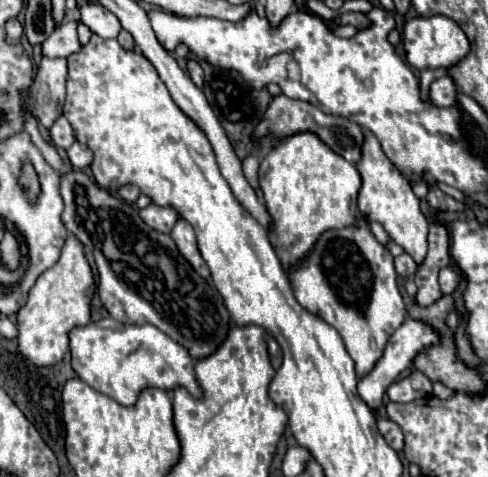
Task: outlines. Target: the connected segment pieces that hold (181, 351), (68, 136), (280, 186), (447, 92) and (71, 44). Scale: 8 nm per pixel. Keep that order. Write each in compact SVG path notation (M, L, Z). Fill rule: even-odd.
M103 318L87 326L75 326L69 332L69 350L77 376L123 406L133 404L133 400L137 400L137 392L145 386L157 386L163 390L183 386L193 396L201 394L193 370L195 362L189 352L151 324L135 326Z
M61 116L61 118L53 124L53 128L49 130L49 134L51 134L51 142L53 142L57 148L63 148L63 150L67 150L67 148L75 142L75 132L73 132L73 128L71 128L71 124L67 122L65 116Z
M297 132L289 138L275 140L263 154L259 182L269 214L277 228L269 234L283 268L301 260L317 242L317 236L329 228L343 228L357 218L357 192L361 176L353 164L335 154L317 134Z
M447 74L439 80L435 80L429 88L429 98L433 100L433 104L437 106L453 106L457 102L457 88L455 88L455 82L453 78Z
M65 22L61 24L45 42L43 42L43 56L67 58L73 52L81 50L79 38L77 38L77 26L79 22Z

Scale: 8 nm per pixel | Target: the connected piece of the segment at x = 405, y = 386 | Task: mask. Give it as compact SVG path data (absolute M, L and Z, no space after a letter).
M413 370L407 378L393 382L387 390L387 396L391 402L413 402L417 398L425 398L433 394L433 386L427 376L421 376L421 372Z

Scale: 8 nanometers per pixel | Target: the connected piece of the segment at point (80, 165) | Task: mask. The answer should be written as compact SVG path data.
M75 142L75 144L67 150L67 156L69 156L69 160L71 160L71 164L73 164L75 170L87 168L87 166L91 164L91 160L93 160L93 152L91 152L85 144L81 144L81 142Z

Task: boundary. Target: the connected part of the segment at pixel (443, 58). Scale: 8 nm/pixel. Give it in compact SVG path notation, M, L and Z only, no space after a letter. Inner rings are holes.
M433 16L433 18L413 18L407 20L403 28L405 36L405 58L415 70L435 70L435 68L453 68L459 64L471 50L471 44L465 36L465 32L449 18L445 16Z

